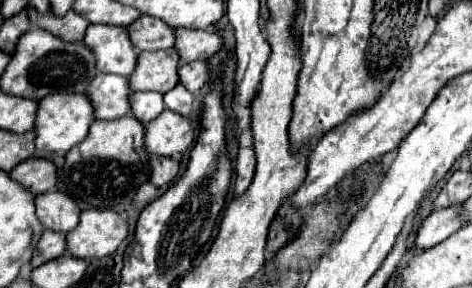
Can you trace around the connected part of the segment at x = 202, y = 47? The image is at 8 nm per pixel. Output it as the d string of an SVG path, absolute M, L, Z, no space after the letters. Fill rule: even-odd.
M177 29L175 33L177 41L175 41L175 47L181 55L181 63L191 63L191 61L205 61L209 57L213 57L217 51L221 51L223 47L223 37L219 37L217 31L195 31L195 29Z

